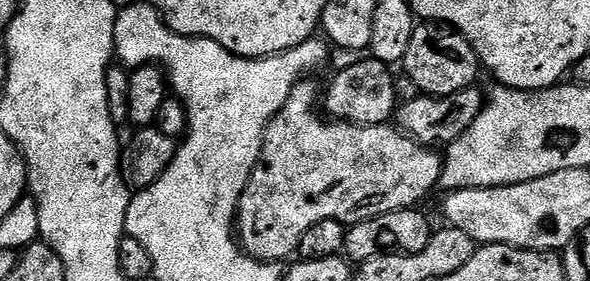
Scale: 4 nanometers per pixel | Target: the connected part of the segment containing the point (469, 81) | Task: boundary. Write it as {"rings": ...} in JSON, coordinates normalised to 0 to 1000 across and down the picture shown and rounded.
{"rings":[[[717,75],[693,146],[693,189],[686,189],[680,228],[688,278],[697,281],[712,331],[720,338],[766,338],[785,324],[807,292],[815,228],[802,160],[768,96],[736,75]]]}

